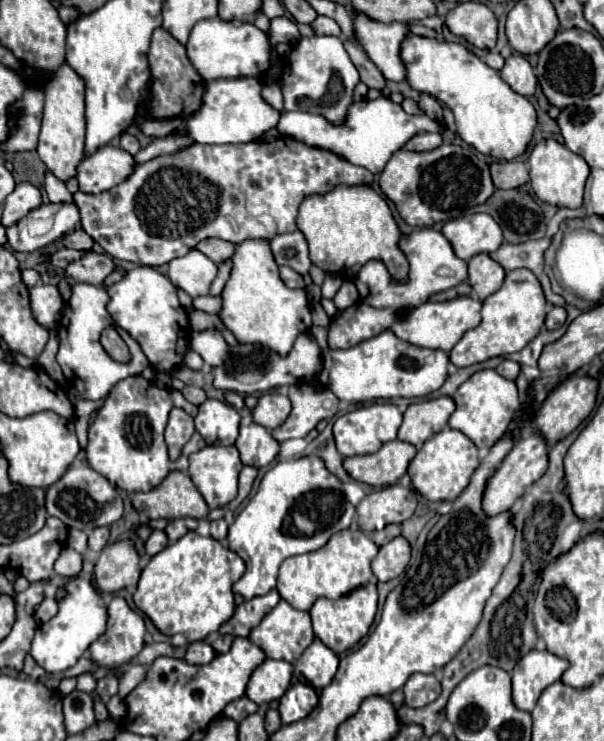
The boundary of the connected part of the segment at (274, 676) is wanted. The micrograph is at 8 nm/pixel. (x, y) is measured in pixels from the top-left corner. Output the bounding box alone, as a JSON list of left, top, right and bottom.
[246,660,292,704]

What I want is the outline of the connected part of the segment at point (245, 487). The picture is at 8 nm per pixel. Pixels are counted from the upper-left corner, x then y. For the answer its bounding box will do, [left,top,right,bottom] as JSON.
[226,466,258,510]

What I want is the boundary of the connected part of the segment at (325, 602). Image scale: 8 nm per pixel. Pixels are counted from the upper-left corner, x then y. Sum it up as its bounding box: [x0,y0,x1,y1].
[310,582,378,654]

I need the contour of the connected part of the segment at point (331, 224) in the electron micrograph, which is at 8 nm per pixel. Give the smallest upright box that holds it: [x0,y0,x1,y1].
[298,184,408,280]

